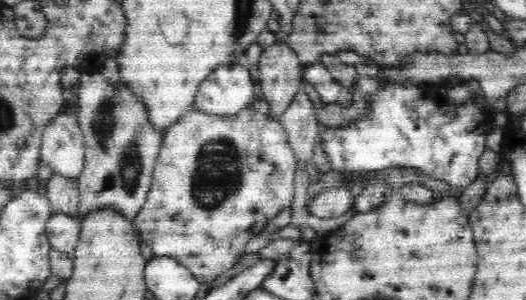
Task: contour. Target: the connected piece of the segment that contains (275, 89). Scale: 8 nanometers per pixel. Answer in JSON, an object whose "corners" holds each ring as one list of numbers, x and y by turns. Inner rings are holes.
{"corners":[[286,42,264,48,258,60,262,98,269,104,269,117,280,121,295,94,302,89,302,62]]}

